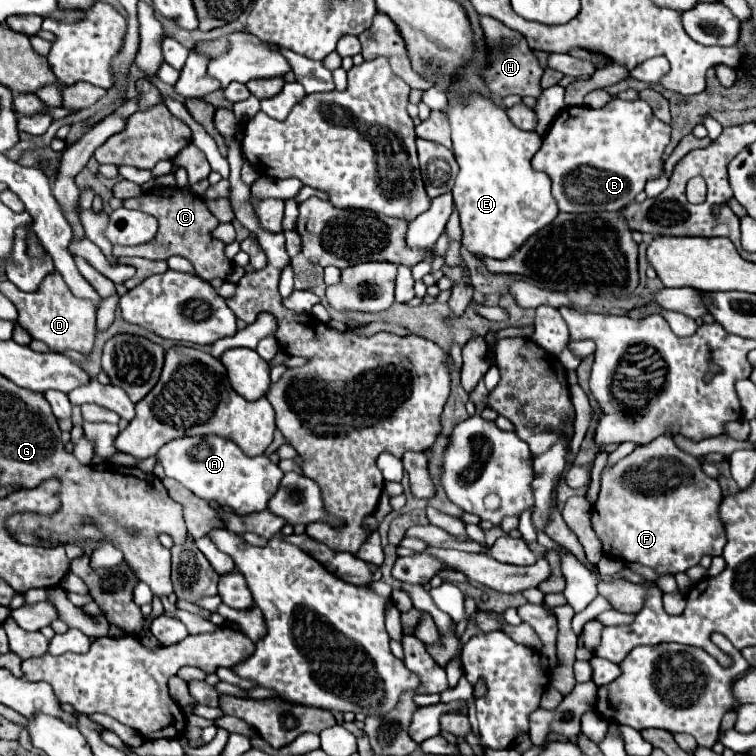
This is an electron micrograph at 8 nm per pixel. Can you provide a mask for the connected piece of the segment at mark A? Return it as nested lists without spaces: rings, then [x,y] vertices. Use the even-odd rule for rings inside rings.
[[[218,435],[174,439],[166,443],[156,457],[162,463],[166,477],[180,481],[200,499],[232,507],[232,511],[238,515],[264,511],[284,477],[284,471],[266,455],[248,457],[234,441],[222,439]]]

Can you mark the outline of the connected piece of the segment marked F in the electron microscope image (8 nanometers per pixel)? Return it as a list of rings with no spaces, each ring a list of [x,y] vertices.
[[[662,435],[602,471],[602,489],[590,519],[604,553],[652,567],[658,575],[674,575],[698,565],[704,555],[722,555],[726,531],[718,519],[720,503],[722,489],[702,471],[700,459]]]

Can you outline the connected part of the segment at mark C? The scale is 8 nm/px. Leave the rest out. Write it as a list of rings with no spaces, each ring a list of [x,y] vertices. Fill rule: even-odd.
[[[154,187],[150,191],[144,191],[138,197],[130,197],[122,201],[122,207],[126,209],[138,209],[158,219],[158,235],[148,241],[146,245],[136,247],[114,247],[114,255],[134,255],[144,259],[168,259],[168,257],[184,257],[188,259],[198,277],[212,281],[214,277],[224,279],[226,273],[232,269],[232,261],[224,255],[224,243],[214,239],[210,233],[216,229],[218,219],[208,211],[202,197],[194,195],[188,189],[180,187]]]

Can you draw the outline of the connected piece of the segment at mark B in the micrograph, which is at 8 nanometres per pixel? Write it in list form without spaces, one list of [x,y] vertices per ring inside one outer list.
[[[612,99],[602,109],[566,107],[546,131],[532,165],[552,179],[552,195],[560,211],[620,211],[644,191],[650,179],[662,175],[662,153],[668,143],[670,125],[654,117],[646,101]]]

